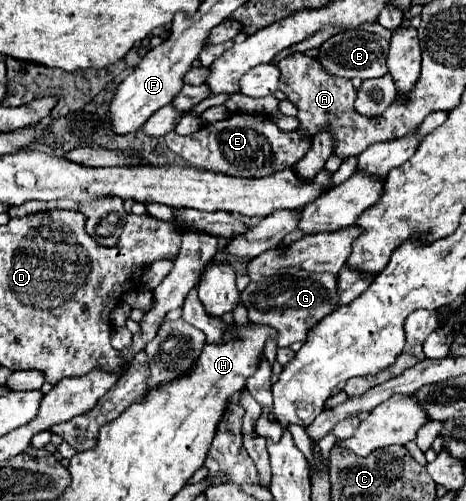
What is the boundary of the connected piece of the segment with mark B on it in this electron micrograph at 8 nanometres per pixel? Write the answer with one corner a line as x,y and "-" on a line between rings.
355,29
355,31
343,31
343,33
327,39
321,45
321,53
317,59
321,61
323,69
329,71
331,75
339,75
345,79
353,79
353,77
373,79
373,77
383,77
387,73
387,65
385,65
387,53
389,53
389,41
387,39
373,35
369,31

